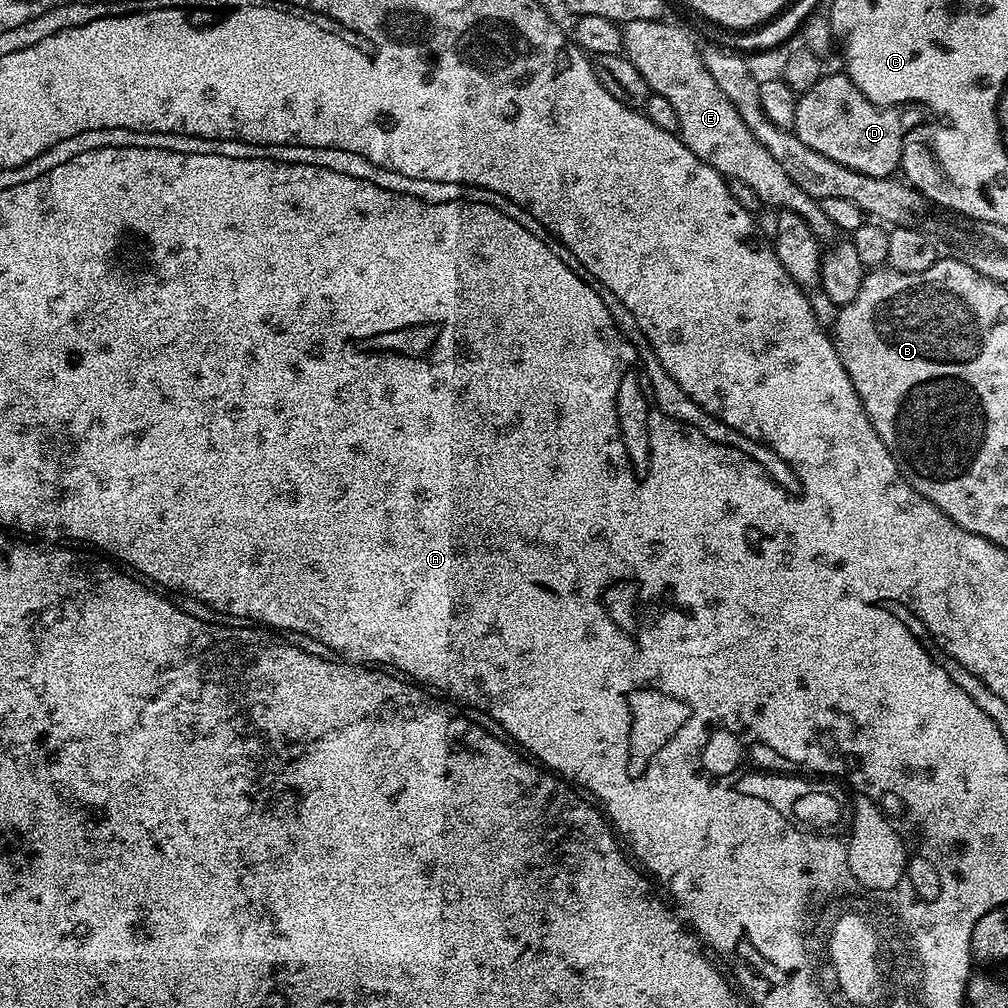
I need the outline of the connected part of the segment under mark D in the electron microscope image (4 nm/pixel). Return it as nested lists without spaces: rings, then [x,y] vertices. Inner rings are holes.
[[[825,74],[796,101],[794,131],[810,150],[871,176],[892,176],[901,167],[906,135],[895,107],[871,104],[846,74]]]

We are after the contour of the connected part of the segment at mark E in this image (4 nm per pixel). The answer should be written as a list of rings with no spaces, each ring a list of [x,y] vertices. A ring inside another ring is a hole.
[[[663,19],[627,21],[622,28],[623,55],[634,62],[638,74],[646,78],[649,89],[674,106],[680,127],[678,135],[685,146],[721,176],[746,182],[746,186],[751,186],[769,209],[798,214],[798,218],[810,226],[821,245],[828,246],[839,241],[841,230],[830,222],[830,218],[826,218],[826,210],[822,210],[820,201],[793,182],[790,174],[786,174],[780,163],[766,151],[766,146],[750,134],[750,126],[742,122],[742,114],[734,110],[734,102],[722,94],[710,70],[706,70],[701,49],[696,49],[695,42],[678,25],[664,23]]]

